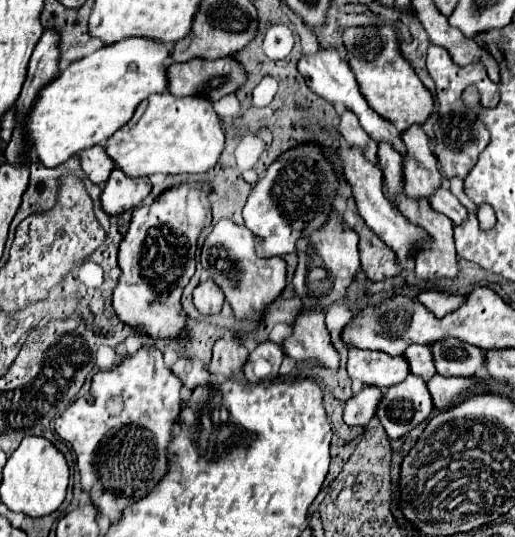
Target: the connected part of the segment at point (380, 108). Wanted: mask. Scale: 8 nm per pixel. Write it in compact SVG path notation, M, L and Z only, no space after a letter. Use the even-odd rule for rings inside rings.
M391 26L347 28L343 40L349 52L349 66L357 76L359 88L377 114L391 120L399 132L405 132L413 124L421 126L431 116L435 98L415 76L411 64L401 56L397 34Z

